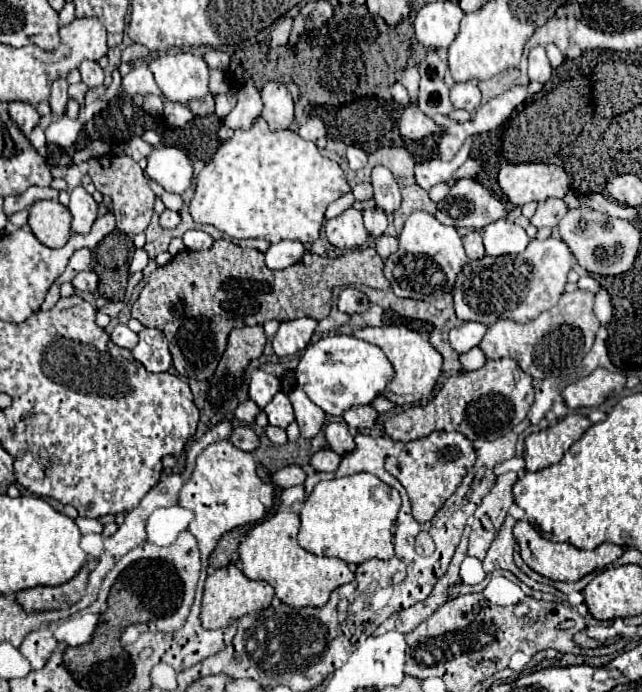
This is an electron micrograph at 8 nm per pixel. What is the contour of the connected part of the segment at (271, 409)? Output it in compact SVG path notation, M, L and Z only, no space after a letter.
M277 392L273 400L263 408L263 412L267 414L271 426L287 428L293 422L293 406L283 392Z

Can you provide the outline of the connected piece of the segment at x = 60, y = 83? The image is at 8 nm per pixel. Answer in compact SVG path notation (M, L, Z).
M59 78L53 82L53 88L51 88L51 98L49 98L49 104L51 104L51 110L53 114L63 114L65 112L65 106L67 106L67 80L65 78Z

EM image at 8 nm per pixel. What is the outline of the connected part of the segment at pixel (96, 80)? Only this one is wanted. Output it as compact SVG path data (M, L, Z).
M93 60L81 62L79 72L81 72L83 82L85 82L89 88L95 88L95 86L101 86L101 84L103 84L103 70L101 70L101 66L99 66L97 62L93 62Z

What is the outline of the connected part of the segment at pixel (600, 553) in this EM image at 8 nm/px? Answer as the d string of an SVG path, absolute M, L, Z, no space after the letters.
M517 520L515 528L513 528L513 536L519 544L519 552L521 552L523 562L531 570L535 570L537 574L541 574L549 580L561 580L561 582L577 582L585 574L589 574L593 570L603 570L605 566L613 564L623 554L623 548L617 544L601 544L595 550L579 550L579 548L565 544L565 542L545 540L527 520Z

